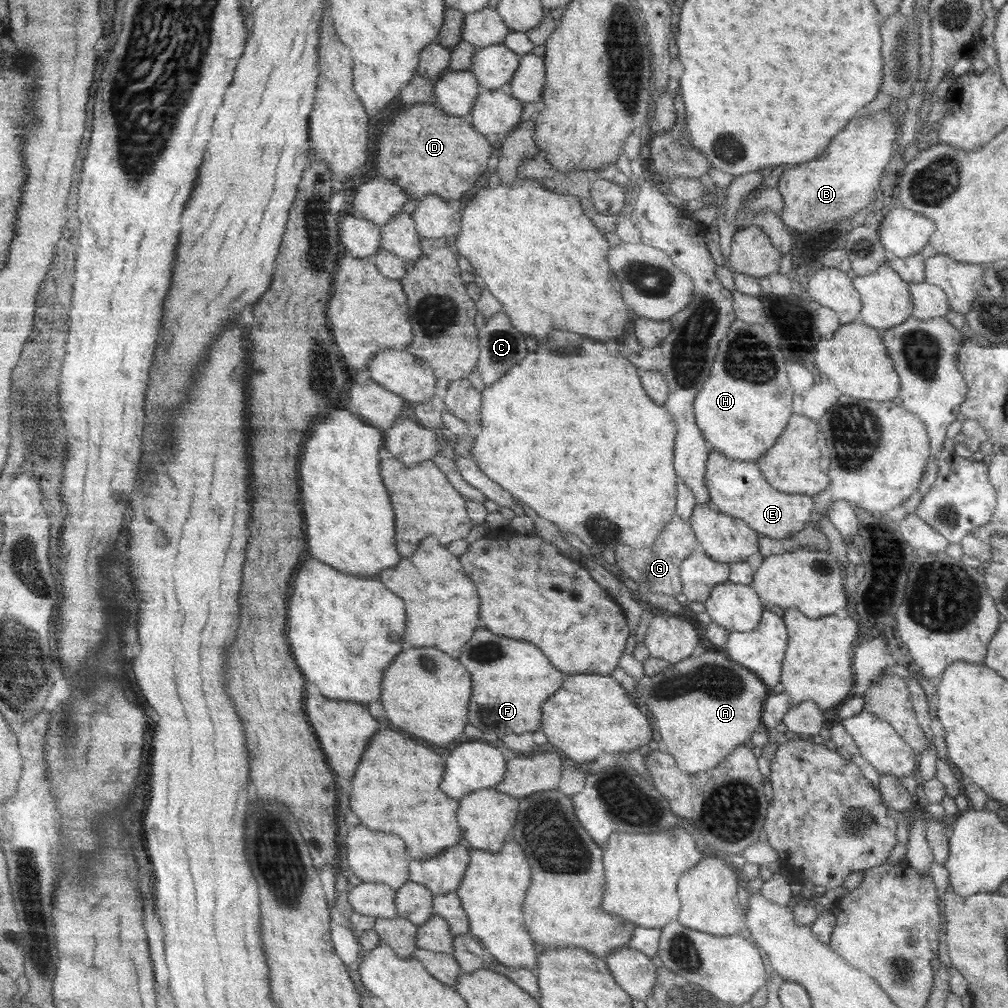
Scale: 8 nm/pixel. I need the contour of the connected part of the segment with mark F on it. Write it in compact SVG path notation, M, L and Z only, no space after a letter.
M482 626L476 631L472 644L464 647L464 664L472 672L476 692L472 700L472 724L483 732L496 732L502 741L508 732L524 734L542 730L544 704L564 687L568 674L562 672L531 641L500 636Z

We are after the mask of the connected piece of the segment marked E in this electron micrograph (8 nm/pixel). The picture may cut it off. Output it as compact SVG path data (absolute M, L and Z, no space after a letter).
M718 451L712 452L711 456L707 464L707 487L714 508L730 516L740 517L760 536L778 540L794 536L810 522L815 505L811 496L776 490L754 462L734 460Z

